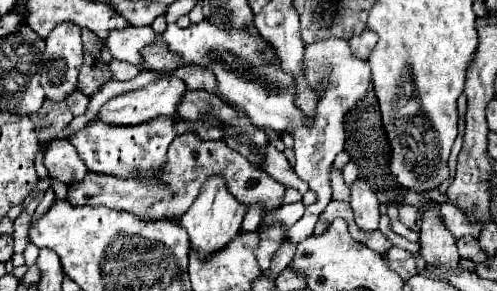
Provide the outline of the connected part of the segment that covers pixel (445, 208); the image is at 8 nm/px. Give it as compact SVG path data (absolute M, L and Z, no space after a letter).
M444 202L444 204L440 204L440 214L442 214L442 220L446 222L446 228L450 230L450 234L454 234L454 238L460 238L460 236L478 238L480 226L478 224L470 224L466 214L460 208Z

